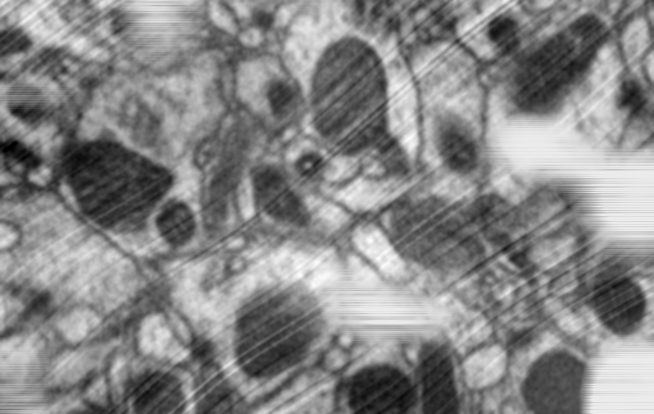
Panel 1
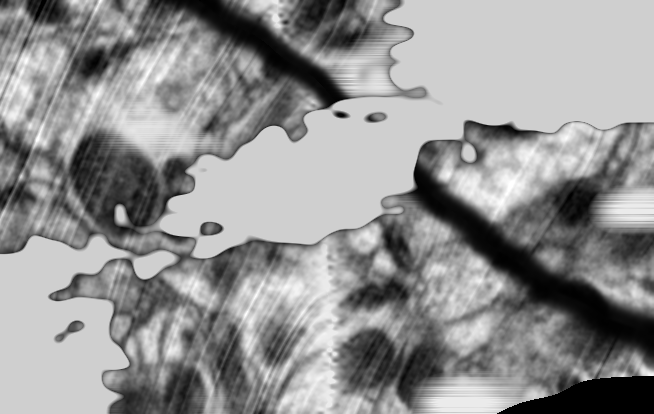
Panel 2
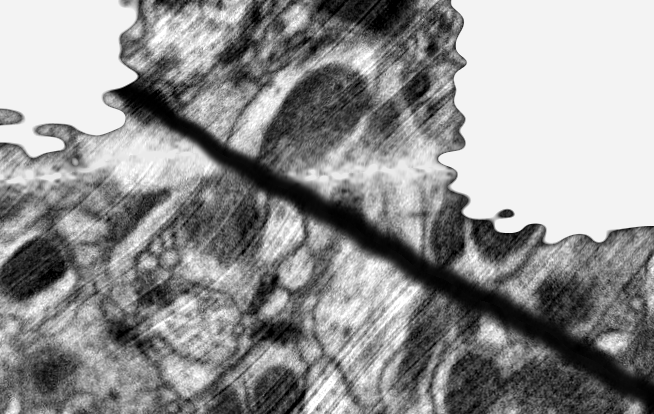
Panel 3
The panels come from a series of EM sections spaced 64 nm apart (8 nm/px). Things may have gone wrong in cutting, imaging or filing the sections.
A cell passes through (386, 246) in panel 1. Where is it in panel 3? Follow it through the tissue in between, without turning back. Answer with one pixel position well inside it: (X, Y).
(284, 230)

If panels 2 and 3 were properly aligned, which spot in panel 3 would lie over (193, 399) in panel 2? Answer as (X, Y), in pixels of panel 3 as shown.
(462, 386)

